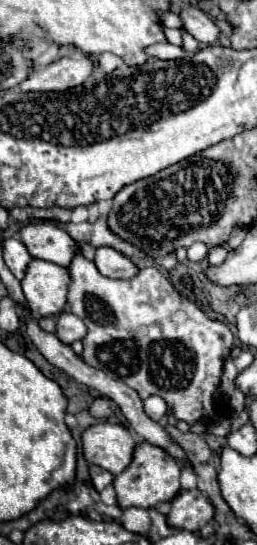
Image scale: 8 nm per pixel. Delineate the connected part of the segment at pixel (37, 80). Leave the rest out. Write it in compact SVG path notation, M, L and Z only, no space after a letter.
M60 58L42 70L32 70L20 84L24 92L58 92L80 86L92 74L90 58Z

